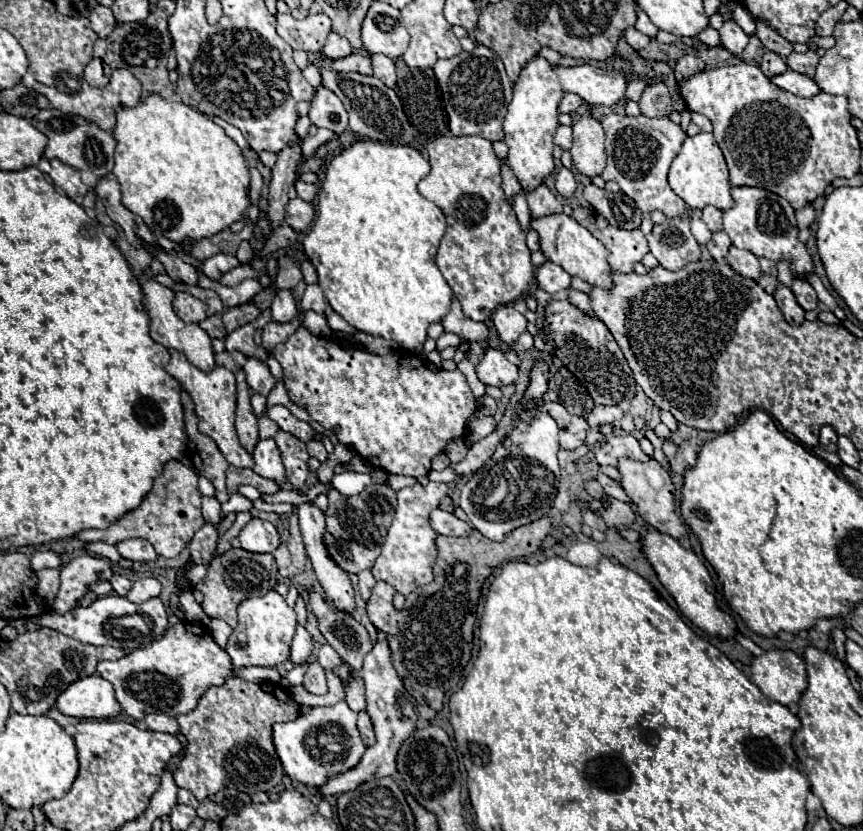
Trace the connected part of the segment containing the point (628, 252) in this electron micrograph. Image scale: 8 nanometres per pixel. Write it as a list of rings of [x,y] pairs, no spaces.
[[[574,208],[574,220],[582,224],[586,230],[590,230],[592,236],[596,236],[608,250],[610,250],[610,266],[616,272],[632,274],[634,264],[640,262],[648,254],[648,242],[646,236],[636,230],[624,230],[610,226],[594,208]]]

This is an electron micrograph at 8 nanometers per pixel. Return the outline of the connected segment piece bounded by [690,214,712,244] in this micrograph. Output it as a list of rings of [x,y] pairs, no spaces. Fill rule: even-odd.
[[[694,214],[694,216],[690,218],[690,228],[692,228],[694,238],[696,238],[700,244],[704,244],[704,240],[710,240],[710,236],[712,236],[712,232],[710,232],[710,230],[706,228],[706,224],[702,222],[700,214]]]

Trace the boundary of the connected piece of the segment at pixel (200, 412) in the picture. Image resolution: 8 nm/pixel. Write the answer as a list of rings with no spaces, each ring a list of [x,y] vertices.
[[[170,350],[172,352],[172,360],[168,362],[166,370],[168,374],[172,374],[176,380],[182,382],[182,388],[190,392],[194,406],[196,406],[196,416],[198,416],[198,426],[200,432],[208,434],[220,448],[220,452],[224,454],[224,458],[234,464],[234,466],[242,466],[242,468],[252,468],[254,460],[252,456],[240,446],[238,436],[236,436],[236,428],[234,428],[234,412],[236,412],[236,380],[234,374],[226,368],[216,366],[212,372],[202,372],[196,366],[192,366],[186,356],[182,352]]]

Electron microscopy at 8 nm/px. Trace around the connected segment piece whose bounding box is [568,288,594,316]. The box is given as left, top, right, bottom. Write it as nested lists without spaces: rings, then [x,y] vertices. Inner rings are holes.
[[[570,288],[570,290],[568,290],[568,300],[570,300],[578,310],[582,310],[584,314],[594,316],[594,312],[592,312],[592,302],[590,302],[590,298],[588,298],[586,294],[582,294],[582,292]]]

